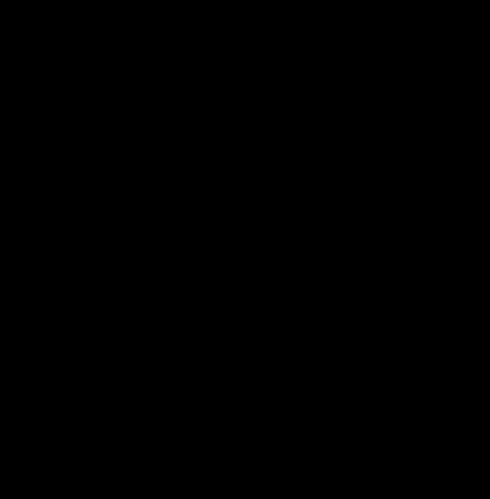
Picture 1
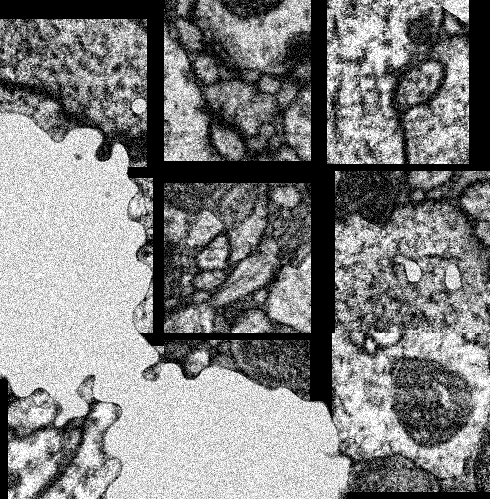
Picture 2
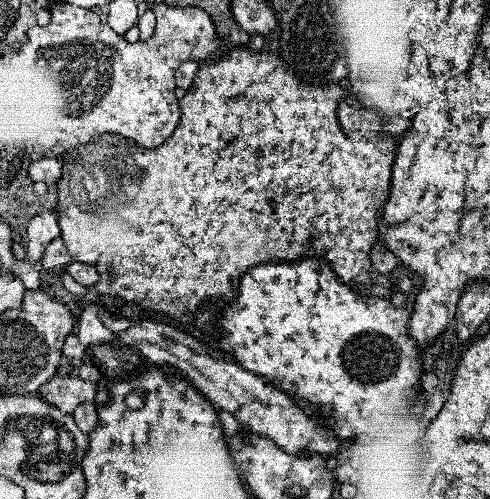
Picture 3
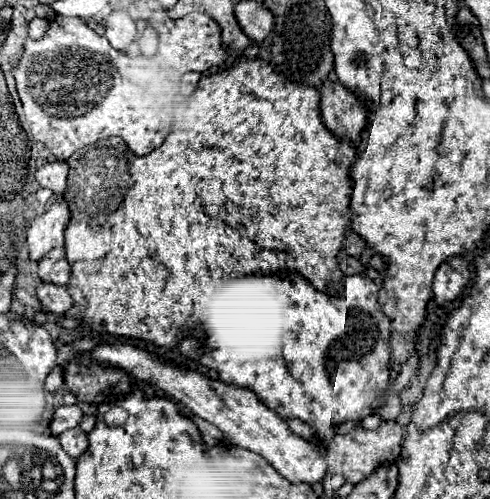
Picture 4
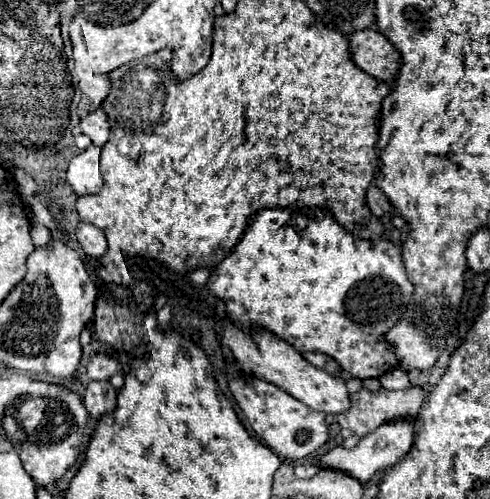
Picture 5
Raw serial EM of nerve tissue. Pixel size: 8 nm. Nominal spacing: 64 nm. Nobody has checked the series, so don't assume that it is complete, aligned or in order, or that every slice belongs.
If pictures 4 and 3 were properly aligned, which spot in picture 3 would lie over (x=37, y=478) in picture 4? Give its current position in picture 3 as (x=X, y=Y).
(x=46, y=450)

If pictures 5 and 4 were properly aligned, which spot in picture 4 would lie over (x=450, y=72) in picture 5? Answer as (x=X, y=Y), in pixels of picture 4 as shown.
(x=412, y=91)

